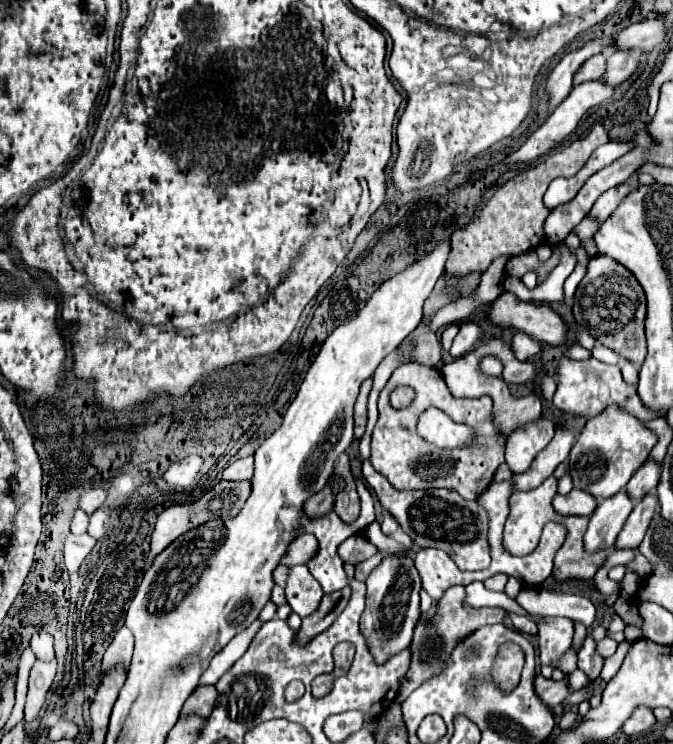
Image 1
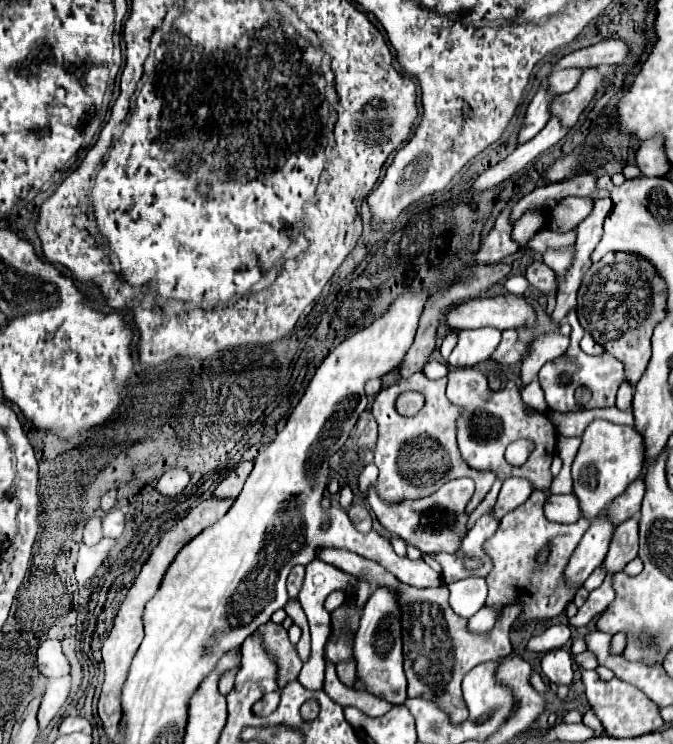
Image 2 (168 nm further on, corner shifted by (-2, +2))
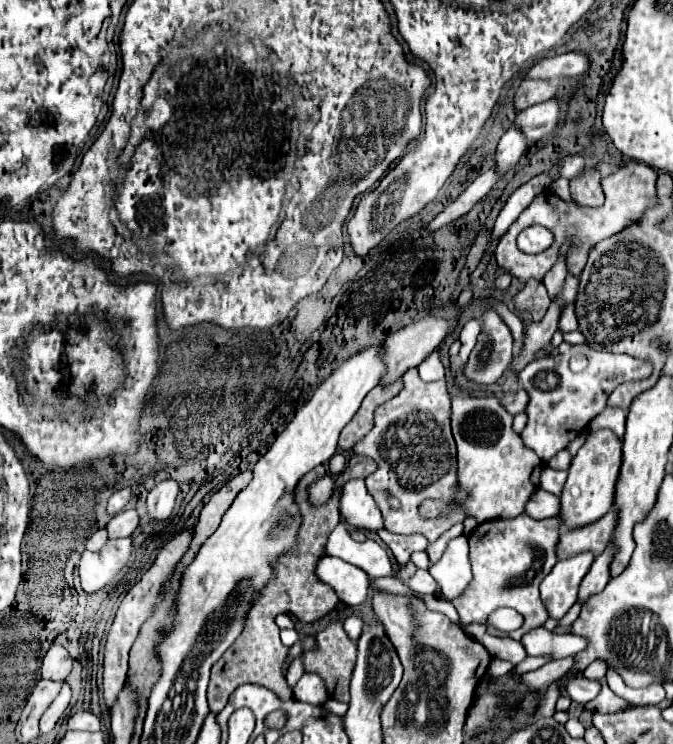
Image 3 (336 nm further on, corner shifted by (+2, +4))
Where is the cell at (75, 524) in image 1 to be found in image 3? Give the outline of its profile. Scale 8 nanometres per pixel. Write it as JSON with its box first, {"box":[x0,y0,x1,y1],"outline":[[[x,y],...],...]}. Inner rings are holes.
{"box":[86,528,108,552],"outline":[[[99,528],[86,541],[86,549],[91,552],[99,552],[99,550],[101,550],[101,546],[104,546],[107,541],[108,541],[108,533],[106,528]]]}

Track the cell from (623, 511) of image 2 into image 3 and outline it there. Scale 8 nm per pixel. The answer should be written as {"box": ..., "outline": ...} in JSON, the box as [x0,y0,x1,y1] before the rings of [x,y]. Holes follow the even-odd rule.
{"box":[557,508,617,558],"outline":[[[611,508],[611,512],[607,512],[607,516],[599,518],[595,524],[585,524],[583,528],[567,530],[559,538],[557,556],[569,558],[585,550],[593,554],[601,554],[609,544],[615,526],[617,526],[617,508]]]}

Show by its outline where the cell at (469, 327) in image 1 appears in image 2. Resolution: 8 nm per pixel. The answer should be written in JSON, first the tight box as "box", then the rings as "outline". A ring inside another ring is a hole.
{"box":[449,328,501,368],"outline":[[[495,328],[461,330],[457,348],[449,356],[449,364],[455,368],[477,366],[491,356],[499,340],[501,340],[501,332]]]}

